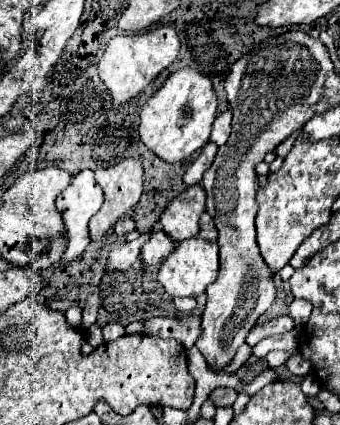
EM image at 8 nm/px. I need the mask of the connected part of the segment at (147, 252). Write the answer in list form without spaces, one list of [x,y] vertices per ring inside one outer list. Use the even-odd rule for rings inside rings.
[[[155,230],[149,242],[141,248],[141,258],[145,260],[145,264],[159,264],[171,254],[171,250],[175,250],[175,244],[177,242],[173,238],[167,238],[163,230]]]

